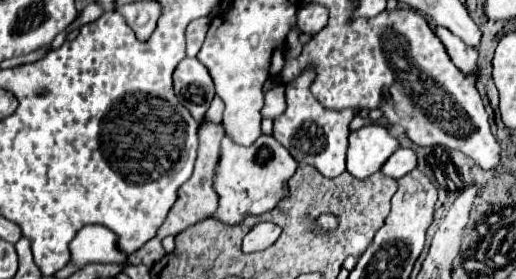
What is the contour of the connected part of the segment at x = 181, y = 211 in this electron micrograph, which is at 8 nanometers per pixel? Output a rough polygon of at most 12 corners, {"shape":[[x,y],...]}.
{"shape":[[199,127],[191,179],[167,215],[183,231],[217,209],[211,187],[223,127]]}

